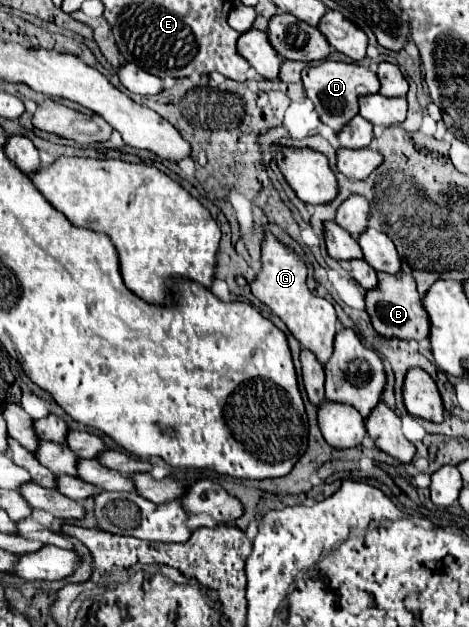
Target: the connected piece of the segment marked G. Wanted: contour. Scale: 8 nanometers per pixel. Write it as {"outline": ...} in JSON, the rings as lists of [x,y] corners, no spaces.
{"outline":[[[265,231],[261,243],[261,271],[255,275],[255,281],[249,285],[251,293],[267,305],[295,335],[303,349],[309,349],[317,355],[319,363],[327,363],[333,355],[333,339],[337,331],[337,313],[335,307],[321,297],[315,297],[307,287],[307,265],[305,261],[287,245],[283,245],[273,233]]]}

